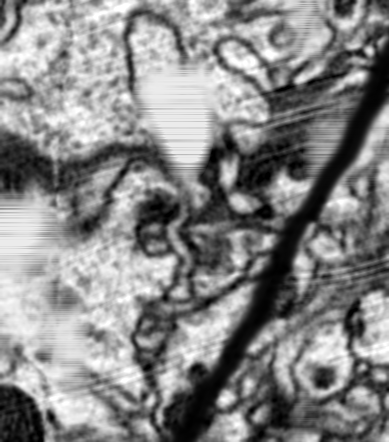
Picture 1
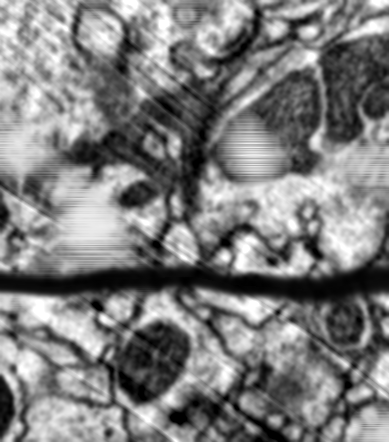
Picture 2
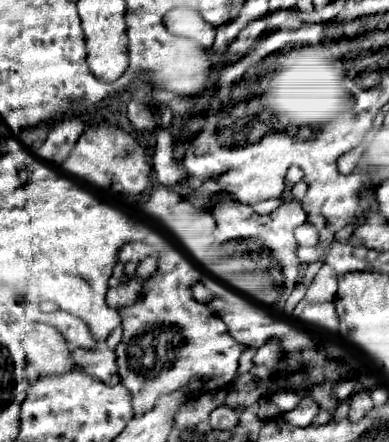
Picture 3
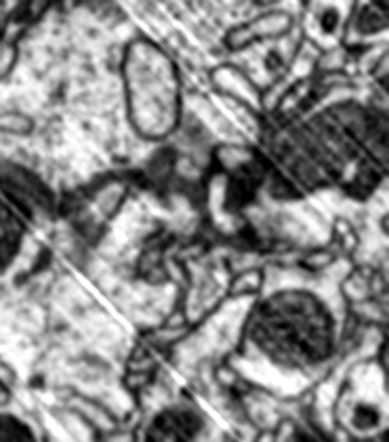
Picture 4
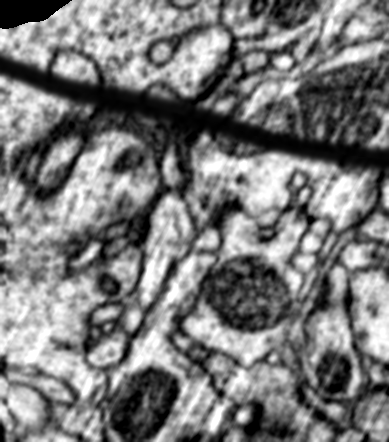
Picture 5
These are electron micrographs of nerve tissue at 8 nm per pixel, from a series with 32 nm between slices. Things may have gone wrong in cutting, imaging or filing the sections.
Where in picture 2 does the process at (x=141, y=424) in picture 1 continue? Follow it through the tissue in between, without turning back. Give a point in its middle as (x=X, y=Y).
(x=74, y=382)

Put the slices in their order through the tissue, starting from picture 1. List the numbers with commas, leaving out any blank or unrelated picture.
1, 4, 3, 5, 2

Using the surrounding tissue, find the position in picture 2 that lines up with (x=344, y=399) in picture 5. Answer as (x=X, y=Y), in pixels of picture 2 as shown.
(x=354, y=351)

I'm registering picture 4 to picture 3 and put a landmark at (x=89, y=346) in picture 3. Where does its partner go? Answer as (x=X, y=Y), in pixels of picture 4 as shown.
(x=109, y=427)

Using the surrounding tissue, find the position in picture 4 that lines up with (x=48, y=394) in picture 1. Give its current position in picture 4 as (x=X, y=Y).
(x=42, y=421)

